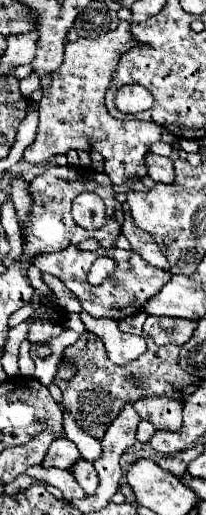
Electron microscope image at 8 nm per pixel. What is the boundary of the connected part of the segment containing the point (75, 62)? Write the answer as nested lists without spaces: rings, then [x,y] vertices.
[[[121,20],[117,30],[109,30],[107,34],[95,38],[95,40],[85,40],[79,38],[75,42],[65,42],[65,60],[63,64],[51,72],[51,86],[43,88],[43,98],[39,102],[39,128],[37,136],[31,146],[25,148],[23,158],[29,164],[43,164],[49,162],[57,154],[67,154],[69,150],[97,150],[103,154],[105,162],[109,162],[109,168],[105,168],[105,174],[113,180],[113,184],[123,184],[131,176],[143,176],[147,174],[143,158],[149,152],[151,144],[161,140],[161,126],[155,122],[141,122],[141,120],[117,120],[113,118],[107,108],[105,108],[105,92],[111,86],[113,70],[119,64],[121,56],[131,50],[137,44],[137,40],[131,34],[131,24]]]

